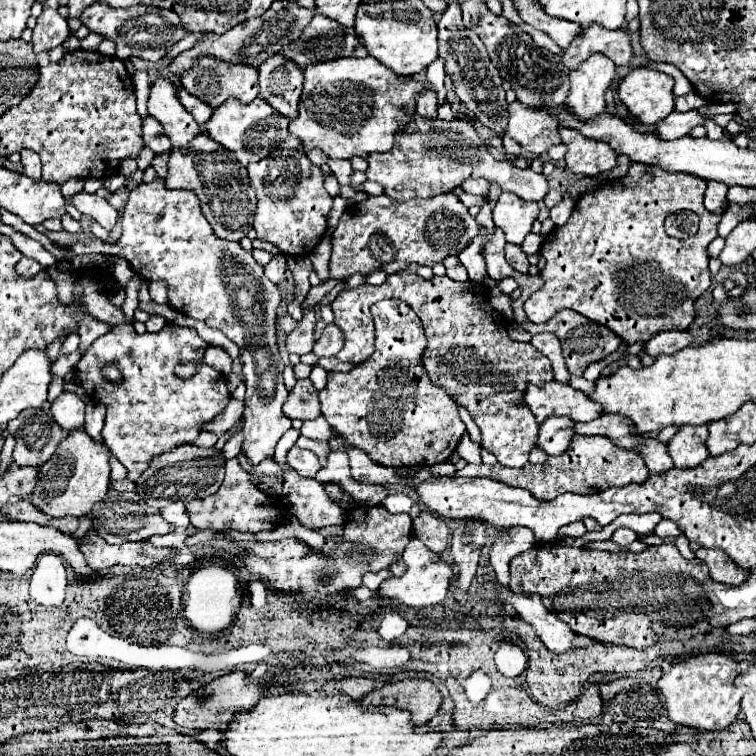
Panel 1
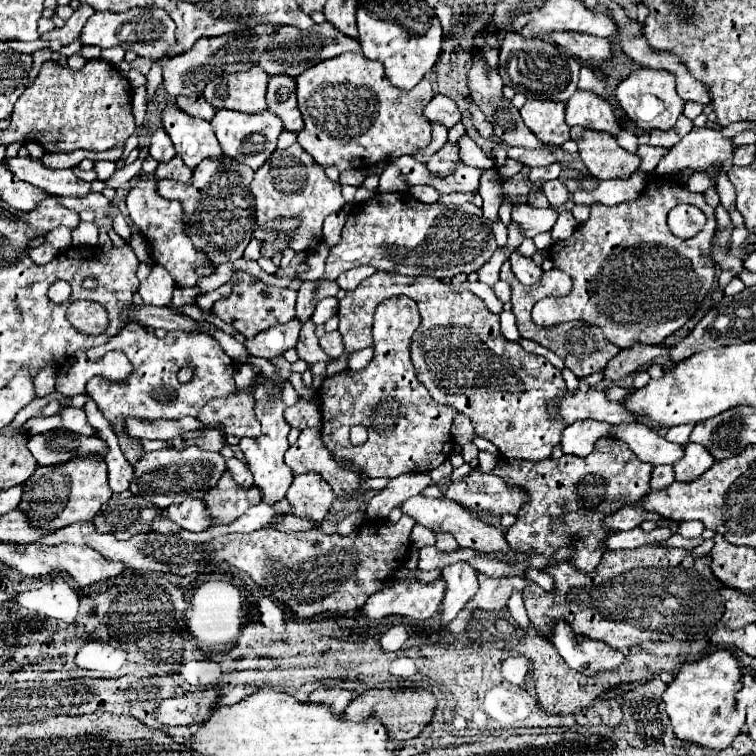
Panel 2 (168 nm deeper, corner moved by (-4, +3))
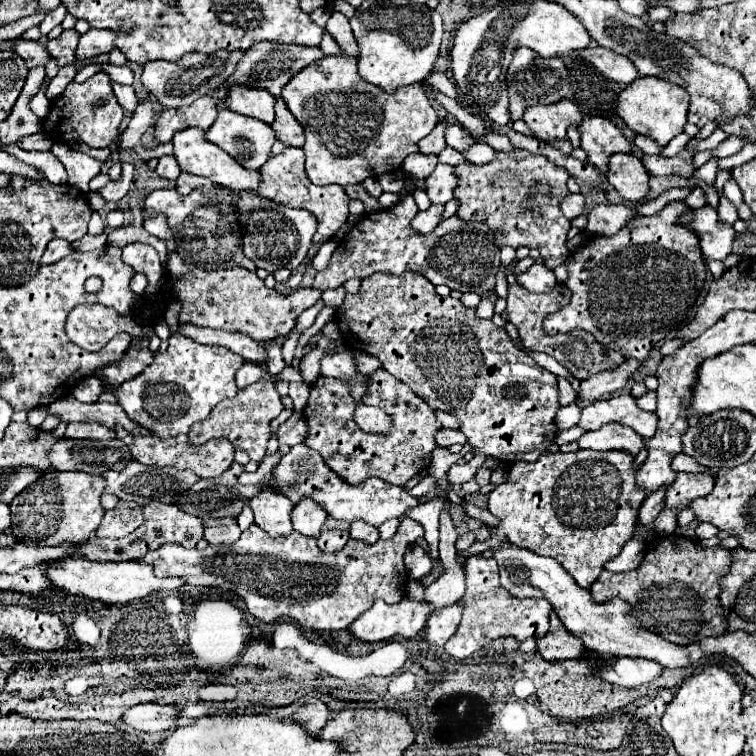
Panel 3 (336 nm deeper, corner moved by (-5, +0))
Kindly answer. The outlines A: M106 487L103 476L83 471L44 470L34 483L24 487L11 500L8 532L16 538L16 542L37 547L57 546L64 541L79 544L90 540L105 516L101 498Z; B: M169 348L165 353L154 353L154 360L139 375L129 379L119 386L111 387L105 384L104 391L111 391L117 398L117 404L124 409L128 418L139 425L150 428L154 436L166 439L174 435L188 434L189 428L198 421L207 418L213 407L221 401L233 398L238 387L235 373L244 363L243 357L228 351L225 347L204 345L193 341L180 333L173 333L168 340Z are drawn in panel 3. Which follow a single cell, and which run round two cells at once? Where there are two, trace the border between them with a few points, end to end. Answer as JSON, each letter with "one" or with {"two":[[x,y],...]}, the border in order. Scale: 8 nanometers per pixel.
{"A":"one","B":"one"}

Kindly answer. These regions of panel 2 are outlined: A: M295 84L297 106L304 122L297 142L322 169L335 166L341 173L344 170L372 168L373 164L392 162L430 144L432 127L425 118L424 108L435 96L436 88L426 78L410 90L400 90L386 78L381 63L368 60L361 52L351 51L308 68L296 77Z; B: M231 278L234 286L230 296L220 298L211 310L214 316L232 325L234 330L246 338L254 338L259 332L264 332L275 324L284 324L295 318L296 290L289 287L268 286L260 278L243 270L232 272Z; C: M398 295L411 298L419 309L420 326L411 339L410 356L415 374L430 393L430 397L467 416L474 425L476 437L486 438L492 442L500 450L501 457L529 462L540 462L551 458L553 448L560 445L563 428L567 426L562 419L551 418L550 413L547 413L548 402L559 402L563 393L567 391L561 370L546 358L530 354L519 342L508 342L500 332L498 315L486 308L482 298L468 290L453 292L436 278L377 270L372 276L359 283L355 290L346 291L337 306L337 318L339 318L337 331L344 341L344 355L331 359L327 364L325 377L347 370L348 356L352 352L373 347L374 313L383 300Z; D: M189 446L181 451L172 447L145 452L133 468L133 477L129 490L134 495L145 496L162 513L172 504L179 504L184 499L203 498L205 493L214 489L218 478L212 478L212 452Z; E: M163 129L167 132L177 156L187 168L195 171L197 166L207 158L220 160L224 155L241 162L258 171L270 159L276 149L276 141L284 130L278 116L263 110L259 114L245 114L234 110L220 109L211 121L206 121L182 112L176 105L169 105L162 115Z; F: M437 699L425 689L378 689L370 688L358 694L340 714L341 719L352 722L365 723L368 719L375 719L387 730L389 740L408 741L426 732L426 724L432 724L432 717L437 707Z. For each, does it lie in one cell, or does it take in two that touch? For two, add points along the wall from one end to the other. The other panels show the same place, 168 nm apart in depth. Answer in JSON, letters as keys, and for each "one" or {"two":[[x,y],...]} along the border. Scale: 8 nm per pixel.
{"A":"one","B":"one","C":"one","D":"one","E":{"two":[[211,121],[210,124],[215,138],[225,154]]},"F":"one"}

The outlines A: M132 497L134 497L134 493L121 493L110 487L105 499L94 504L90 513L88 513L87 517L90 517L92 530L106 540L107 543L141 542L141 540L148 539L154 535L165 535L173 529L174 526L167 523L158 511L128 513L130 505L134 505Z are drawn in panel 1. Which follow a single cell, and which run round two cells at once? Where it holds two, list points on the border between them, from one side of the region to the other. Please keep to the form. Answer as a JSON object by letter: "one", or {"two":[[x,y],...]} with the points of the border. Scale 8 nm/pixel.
{"A":"one"}

